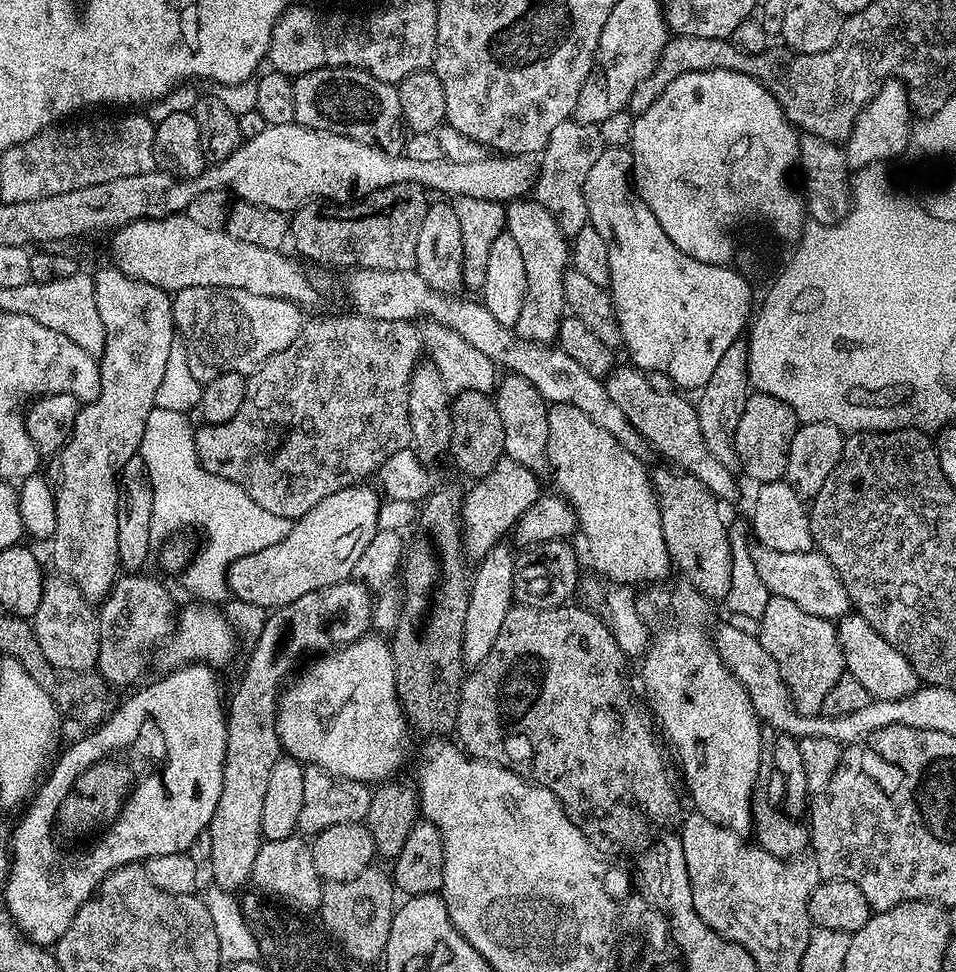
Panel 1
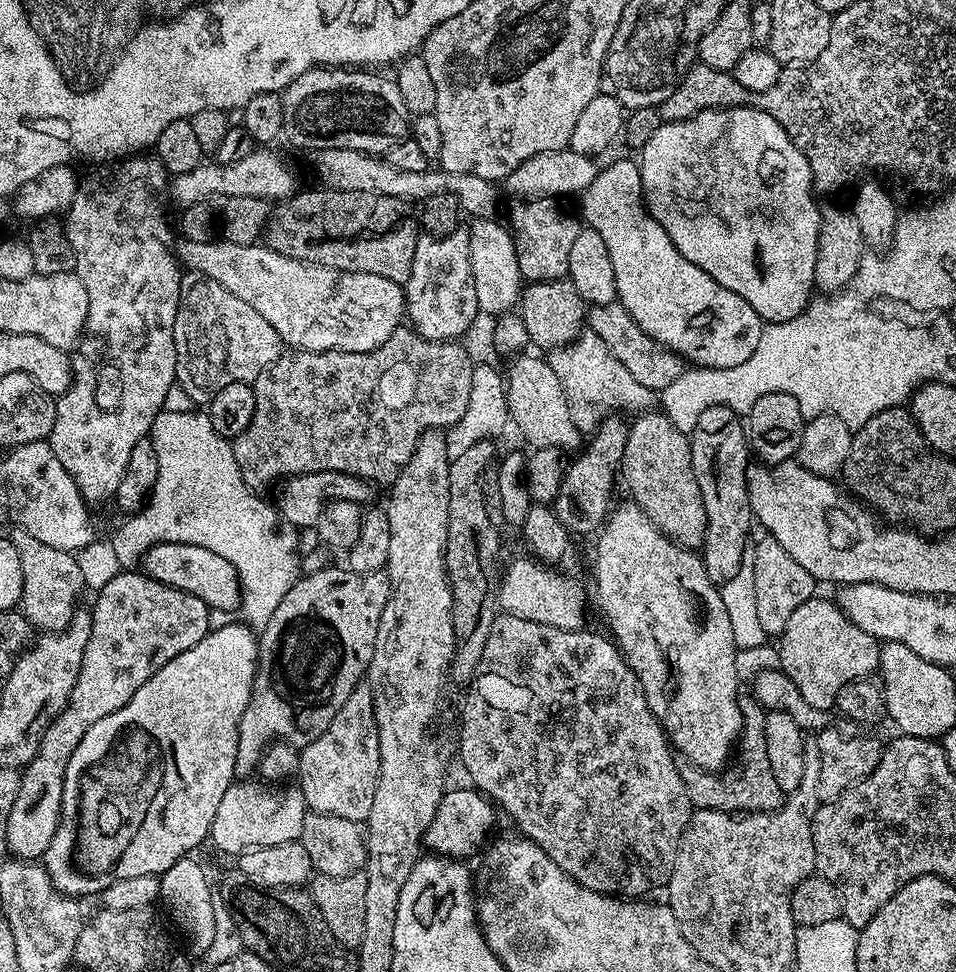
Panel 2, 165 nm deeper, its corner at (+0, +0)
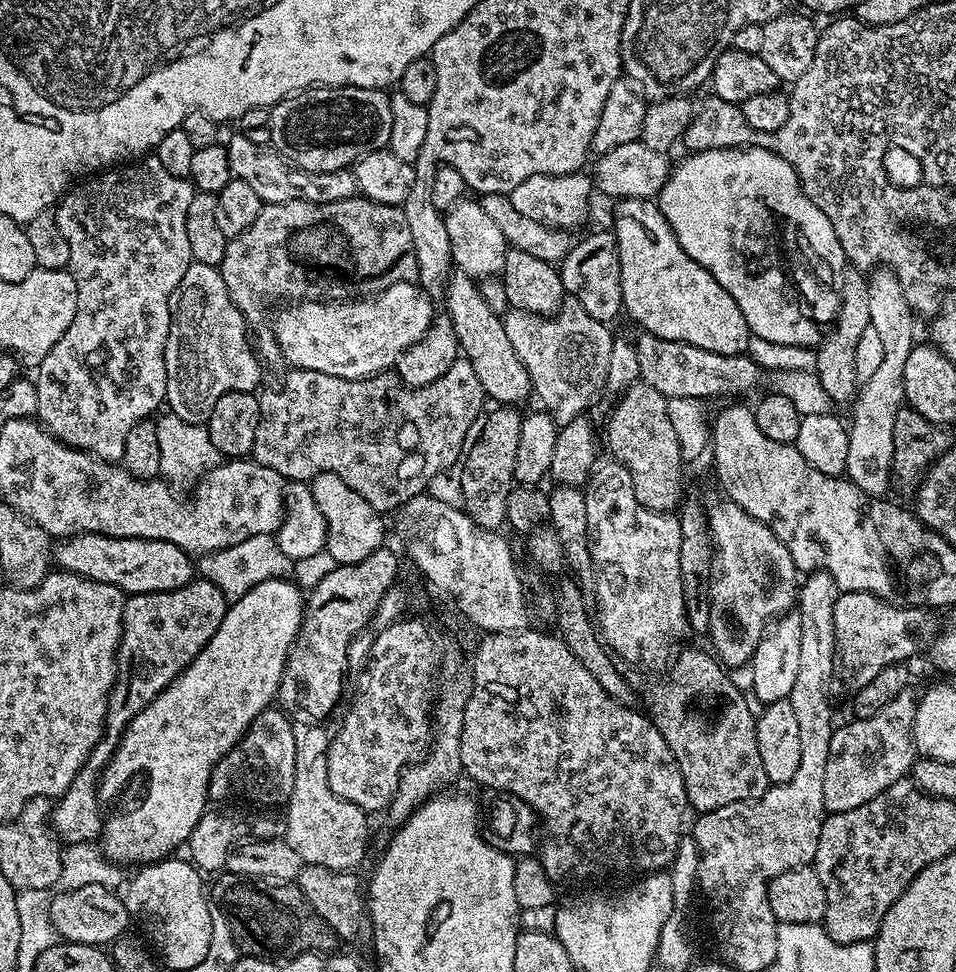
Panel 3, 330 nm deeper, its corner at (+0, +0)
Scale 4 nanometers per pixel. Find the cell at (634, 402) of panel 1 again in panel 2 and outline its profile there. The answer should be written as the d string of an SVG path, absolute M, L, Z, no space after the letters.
M590 330L581 332L561 348L551 349L546 359L554 374L558 374L558 382L562 382L562 390L570 406L570 418L574 418L574 426L581 434L591 433L609 414L639 414L657 407L657 393L636 381L630 370L610 354L610 346Z

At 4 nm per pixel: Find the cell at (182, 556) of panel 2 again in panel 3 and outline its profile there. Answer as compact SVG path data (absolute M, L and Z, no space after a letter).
M83 532L61 539L55 545L54 564L57 569L85 576L94 582L118 586L126 594L169 592L191 584L194 579L194 560L189 553L174 546L174 542L146 538L118 538Z

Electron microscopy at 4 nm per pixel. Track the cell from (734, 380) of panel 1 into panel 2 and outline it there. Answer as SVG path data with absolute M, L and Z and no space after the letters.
M729 408L702 410L694 430L690 433L690 443L694 478L698 478L698 490L702 490L702 502L706 505L706 534L702 545L702 559L712 583L721 586L737 574L739 564L746 559L750 548L748 531L754 528L748 493L750 449L745 421Z

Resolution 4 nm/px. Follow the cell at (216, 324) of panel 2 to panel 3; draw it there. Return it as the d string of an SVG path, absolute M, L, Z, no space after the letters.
M193 262L186 270L186 274L182 274L182 282L178 282L178 286L170 298L170 330L168 331L166 350L164 351L164 357L166 358L166 394L164 395L164 399L167 411L171 415L182 418L186 422L207 425L210 414L214 410L214 402L218 402L218 398L222 398L222 394L230 394L231 392L256 392L261 387L259 384L262 361L250 336L248 340L248 331L250 331L250 325L244 319L244 315L238 310L236 303L230 298L230 294L226 290L226 282L222 282L220 269Z

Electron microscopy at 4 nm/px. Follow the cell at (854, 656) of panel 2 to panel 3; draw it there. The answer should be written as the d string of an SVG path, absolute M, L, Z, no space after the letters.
M840 592L834 606L834 634L836 635L836 651L842 657L845 686L849 690L861 688L881 670L886 670L886 666L908 662L908 659L916 652L916 636L912 632L918 631L923 626L924 615L926 612L923 607L889 604L887 600L869 592Z

